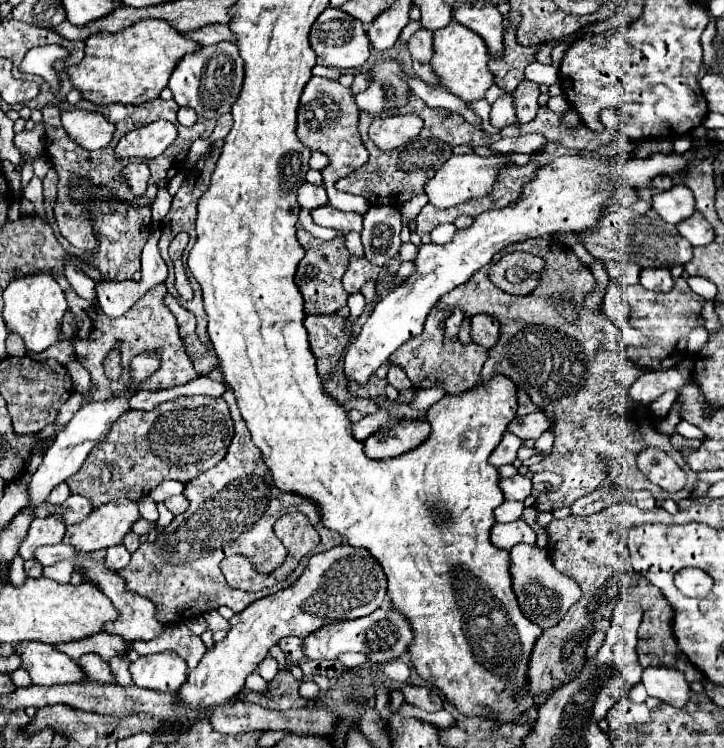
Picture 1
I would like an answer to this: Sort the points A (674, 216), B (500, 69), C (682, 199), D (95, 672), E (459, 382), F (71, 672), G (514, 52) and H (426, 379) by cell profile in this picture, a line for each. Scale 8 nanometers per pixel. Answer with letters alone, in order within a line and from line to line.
A C
B G
D
E H
F

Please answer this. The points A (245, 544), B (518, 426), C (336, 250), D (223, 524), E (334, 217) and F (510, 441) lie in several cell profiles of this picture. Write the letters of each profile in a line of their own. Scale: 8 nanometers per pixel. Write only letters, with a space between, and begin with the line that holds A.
A D
B
C
E
F

